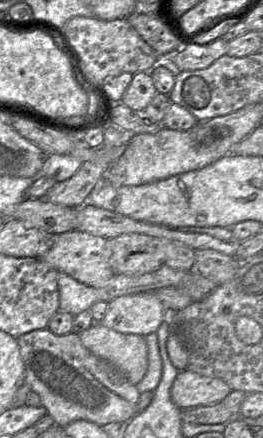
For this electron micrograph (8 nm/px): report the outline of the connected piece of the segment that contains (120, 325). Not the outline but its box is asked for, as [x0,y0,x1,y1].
[99,292,169,337]

